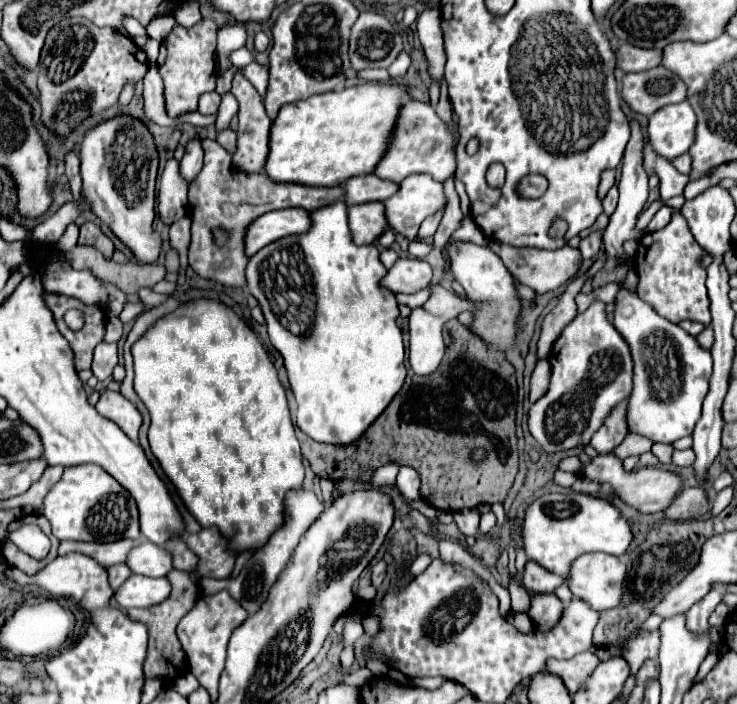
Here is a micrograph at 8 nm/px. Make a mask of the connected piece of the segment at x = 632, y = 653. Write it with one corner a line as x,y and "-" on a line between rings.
642,631
640,635
632,637
622,649
624,659
628,661
632,673
636,673
646,659
658,659
660,651
660,631

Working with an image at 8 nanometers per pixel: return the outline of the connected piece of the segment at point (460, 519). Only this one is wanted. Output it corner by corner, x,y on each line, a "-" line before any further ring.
464,509
454,513
454,521
458,523
458,529
464,535
478,535
478,523
480,523
480,513
478,509

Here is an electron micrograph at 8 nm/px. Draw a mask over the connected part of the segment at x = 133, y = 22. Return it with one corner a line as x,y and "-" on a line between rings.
125,17
123,21
125,30
132,37
147,36
146,28
143,27
136,19
132,17

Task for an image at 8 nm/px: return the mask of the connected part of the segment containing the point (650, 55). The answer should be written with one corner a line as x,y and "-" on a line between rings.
622,45
618,49
618,67
624,73
638,73
658,67
662,61
662,49
640,49
634,45

